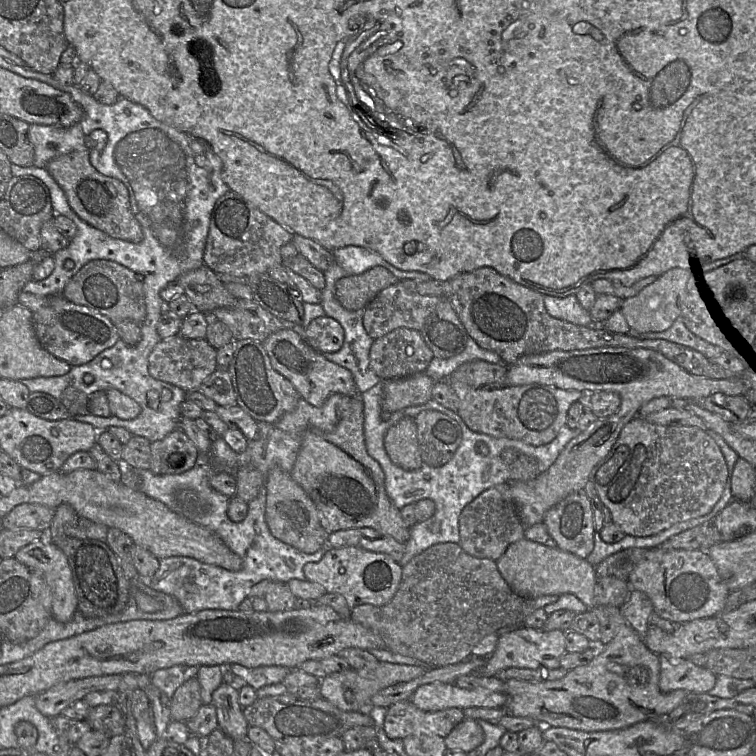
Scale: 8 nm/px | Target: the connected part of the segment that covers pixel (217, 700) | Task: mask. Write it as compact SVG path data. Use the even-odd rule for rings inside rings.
M224 681L213 692L212 704L216 709L219 729L233 740L247 738L249 724L239 702L238 688Z

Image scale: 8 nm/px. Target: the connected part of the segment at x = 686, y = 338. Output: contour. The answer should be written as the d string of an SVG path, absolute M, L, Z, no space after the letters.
M681 314L673 322L673 324L664 331L639 333L636 330L630 329L628 335L639 339L668 340L696 350L708 359L722 355L722 352L718 347L706 342L705 340L695 336L692 332L690 332L683 323Z

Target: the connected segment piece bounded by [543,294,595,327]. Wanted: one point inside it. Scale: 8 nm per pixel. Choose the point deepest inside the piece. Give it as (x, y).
(568, 308)

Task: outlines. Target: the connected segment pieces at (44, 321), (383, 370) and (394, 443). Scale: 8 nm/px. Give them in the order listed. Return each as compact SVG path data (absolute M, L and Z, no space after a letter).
M52 296L46 306L33 312L33 326L42 346L72 366L90 362L120 339L115 325L109 318L87 306L75 304L63 296Z
M406 327L374 339L369 350L370 367L383 380L423 373L433 358L420 331Z
M403 416L392 425L385 434L384 446L391 461L405 470L415 470L424 464L417 439L415 418Z

